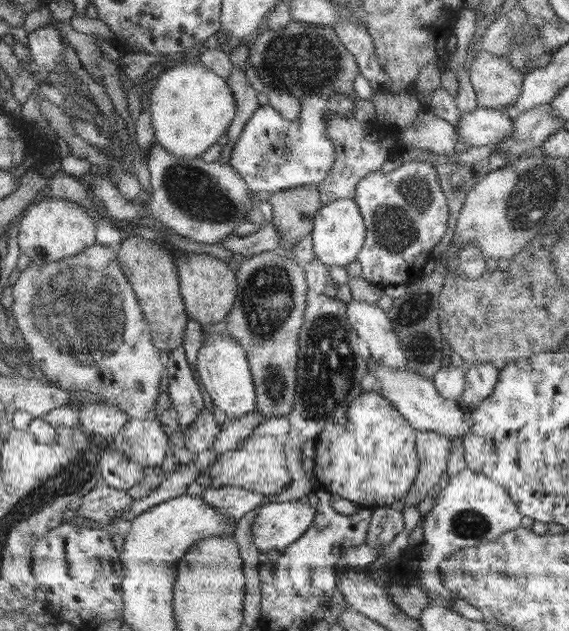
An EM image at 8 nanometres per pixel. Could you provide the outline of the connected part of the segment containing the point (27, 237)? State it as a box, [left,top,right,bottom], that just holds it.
[17,196,96,265]

